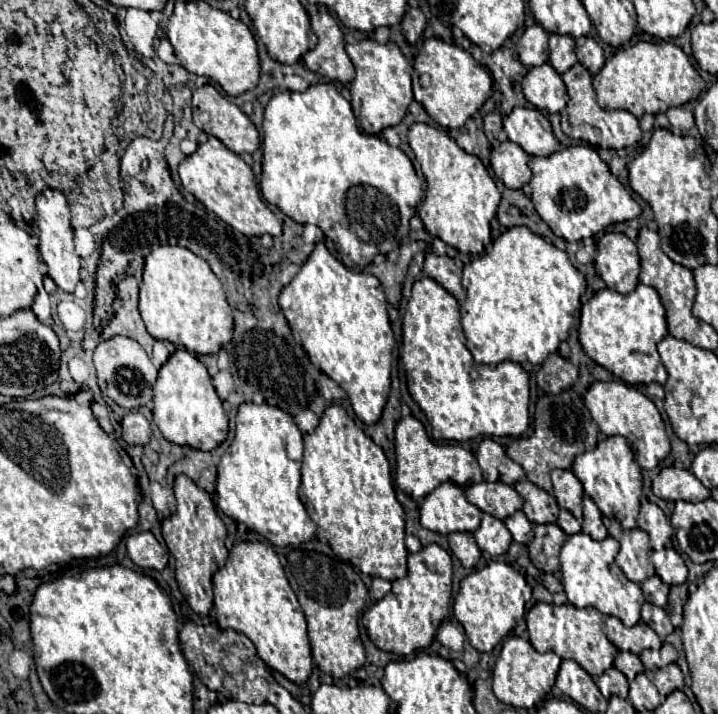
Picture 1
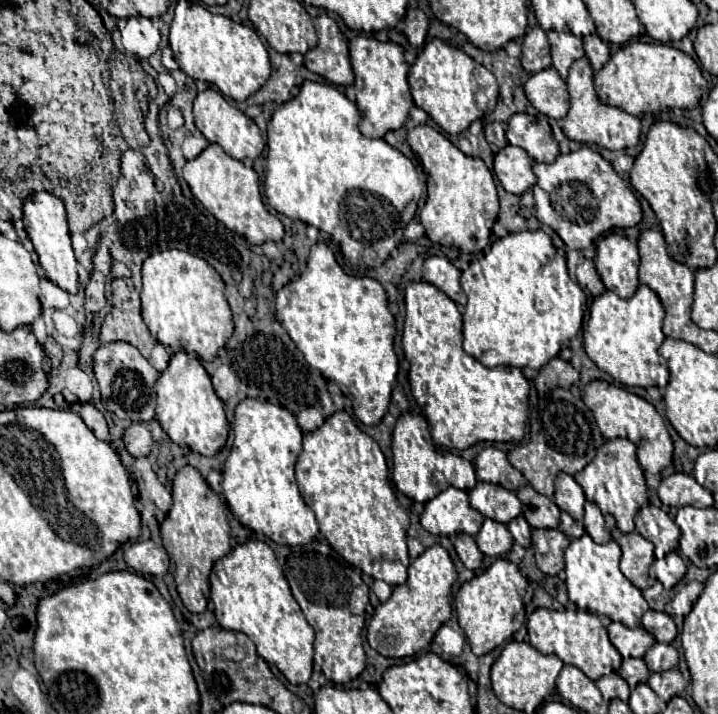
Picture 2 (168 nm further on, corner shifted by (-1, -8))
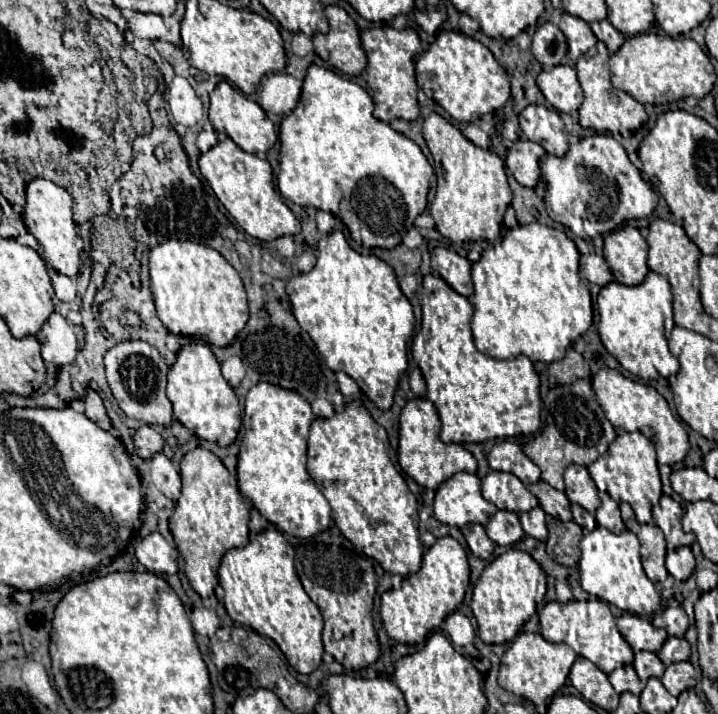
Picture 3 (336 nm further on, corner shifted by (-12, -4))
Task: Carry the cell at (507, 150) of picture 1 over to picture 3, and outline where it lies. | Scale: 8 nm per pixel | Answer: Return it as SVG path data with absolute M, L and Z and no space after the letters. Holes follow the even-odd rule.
M518 139L506 155L506 167L514 179L524 187L536 187L540 181L540 157L546 151L528 139Z

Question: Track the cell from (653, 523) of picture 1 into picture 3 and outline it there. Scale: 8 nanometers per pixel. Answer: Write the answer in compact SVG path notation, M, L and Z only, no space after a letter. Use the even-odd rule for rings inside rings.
M662 495L660 501L656 503L656 507L652 509L654 515L654 523L664 531L666 535L666 543L668 543L668 551L674 551L682 545L692 545L696 541L696 537L692 533L684 533L682 531L682 507L680 503L676 503L672 497Z

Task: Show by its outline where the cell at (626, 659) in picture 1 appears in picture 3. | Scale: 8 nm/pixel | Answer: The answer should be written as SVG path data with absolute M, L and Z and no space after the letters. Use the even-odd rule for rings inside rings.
M638 651L634 657L634 669L640 677L642 683L646 683L650 677L662 677L664 675L664 663L656 657L656 653L648 653L648 651Z

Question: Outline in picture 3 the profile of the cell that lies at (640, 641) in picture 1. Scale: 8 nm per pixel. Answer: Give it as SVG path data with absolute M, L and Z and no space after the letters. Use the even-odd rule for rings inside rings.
M624 613L622 617L618 617L616 623L618 623L622 637L630 643L634 651L654 651L656 653L668 637L664 629L658 629L650 621L630 615L630 613Z

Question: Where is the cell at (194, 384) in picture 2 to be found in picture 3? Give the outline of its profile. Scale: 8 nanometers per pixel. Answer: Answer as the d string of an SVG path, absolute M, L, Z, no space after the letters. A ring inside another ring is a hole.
M190 343L178 351L176 363L168 371L166 395L174 407L174 417L198 439L228 447L240 431L240 405L234 389L220 373L220 363L206 343Z

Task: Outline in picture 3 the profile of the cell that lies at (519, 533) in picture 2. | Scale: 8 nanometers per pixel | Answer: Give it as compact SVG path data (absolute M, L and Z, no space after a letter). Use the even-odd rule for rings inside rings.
M534 507L526 513L520 513L520 523L522 523L522 529L528 537L534 537L538 541L546 541L548 537L548 531L546 531L546 519L544 519L544 511L540 507Z

